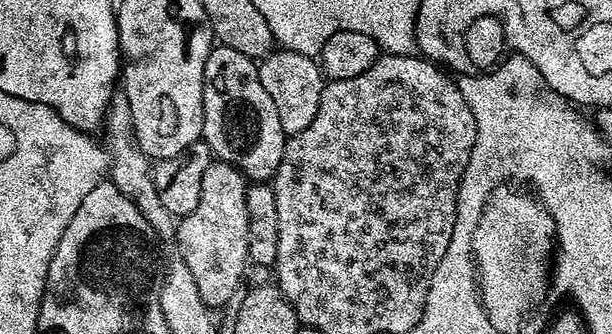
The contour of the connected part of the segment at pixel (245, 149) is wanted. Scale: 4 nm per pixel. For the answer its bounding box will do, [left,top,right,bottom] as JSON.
[202,44,288,184]

